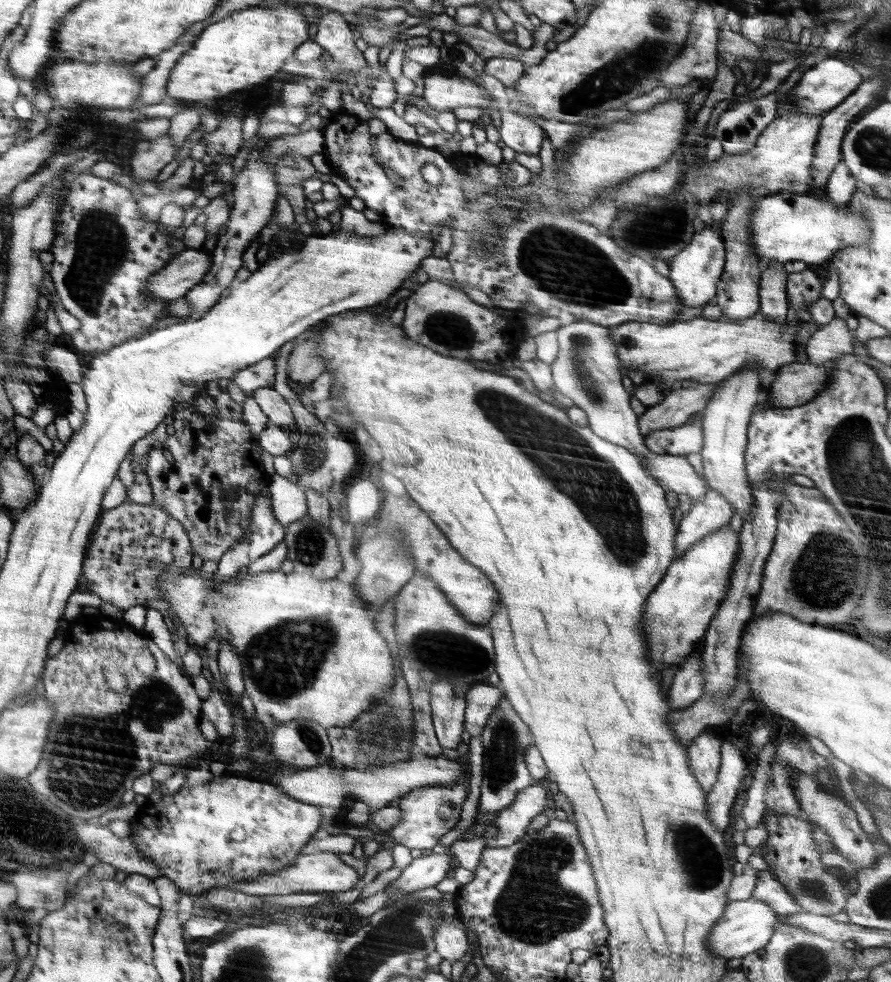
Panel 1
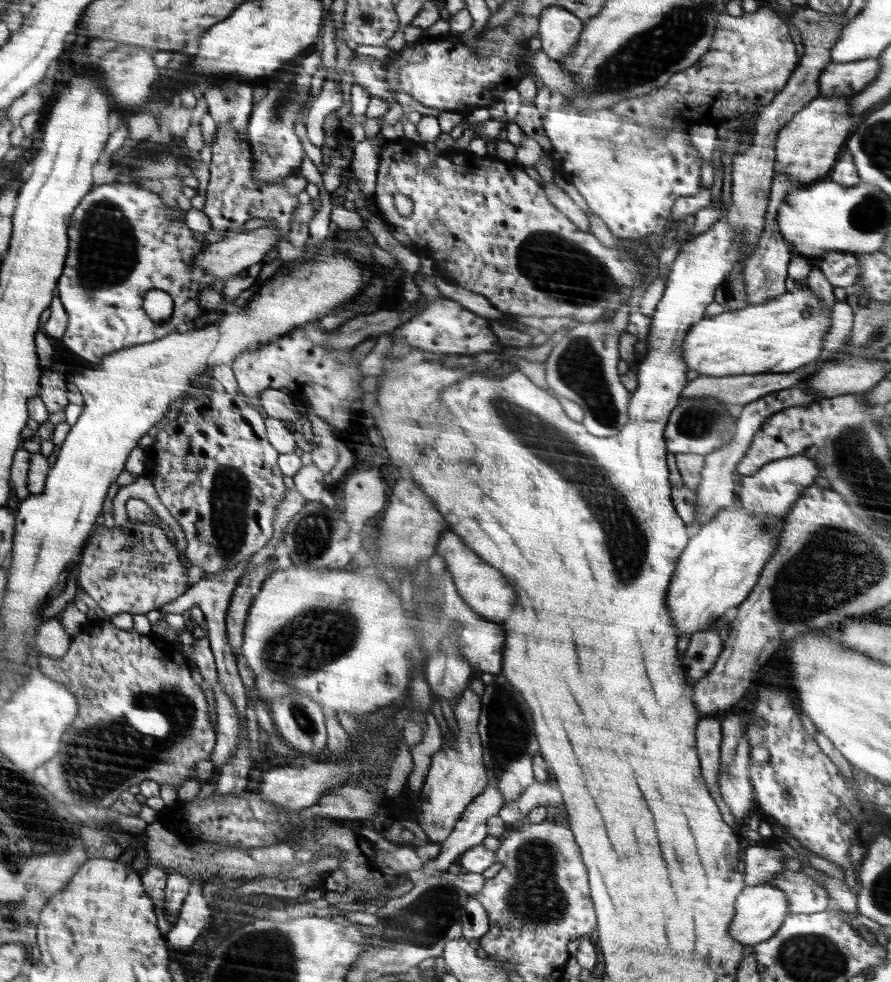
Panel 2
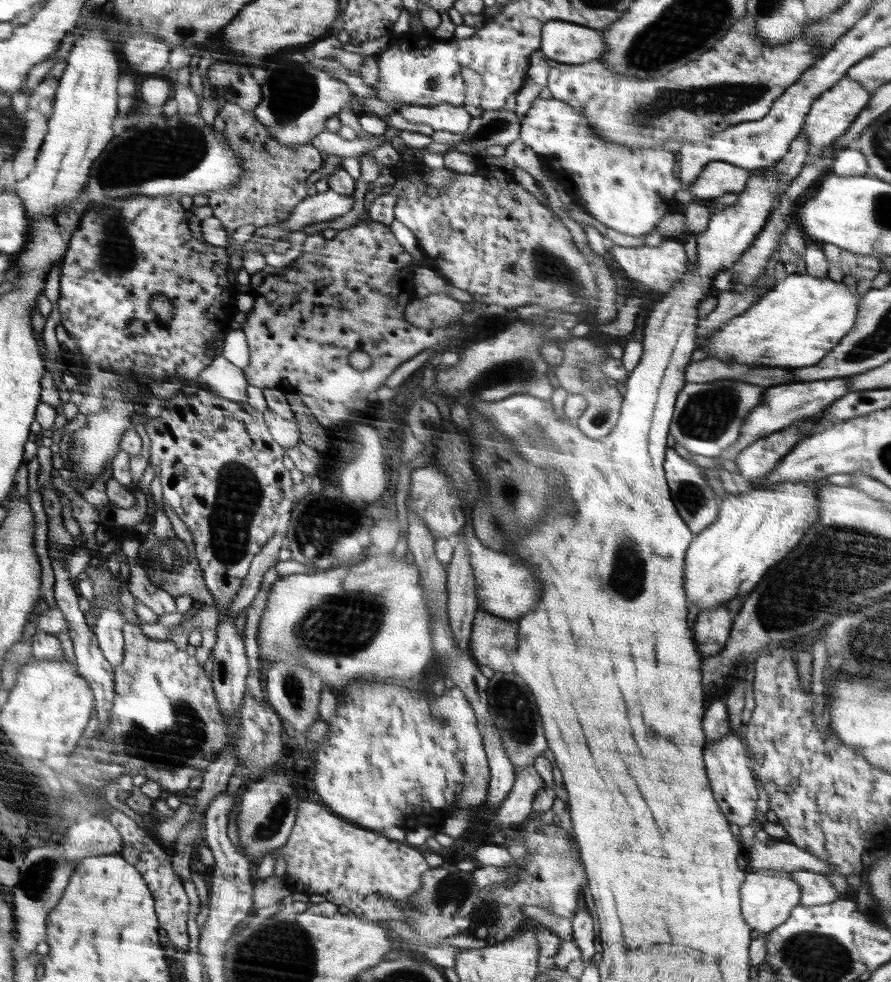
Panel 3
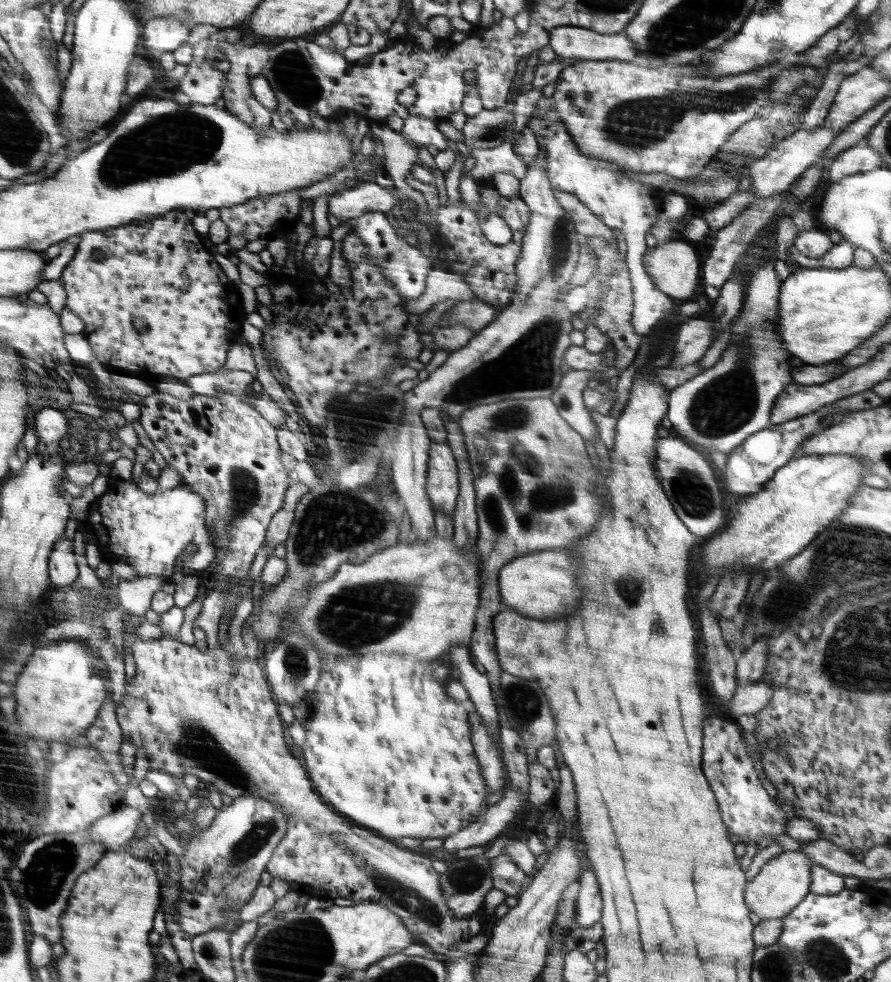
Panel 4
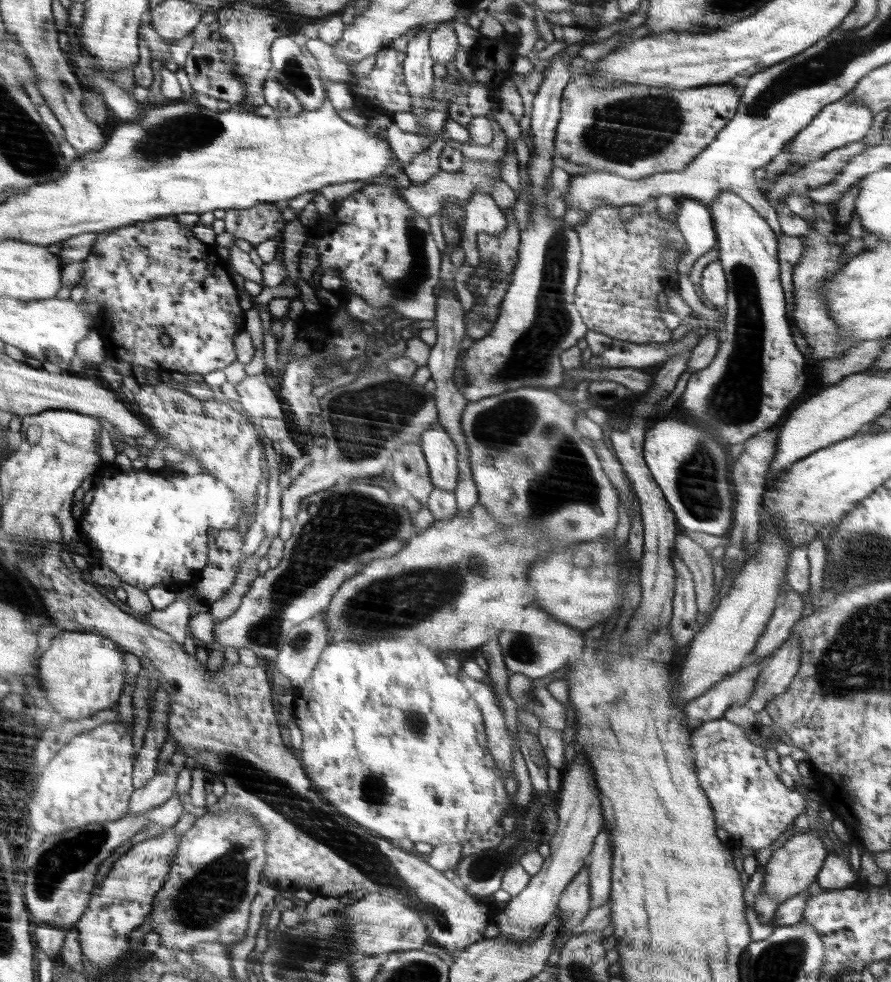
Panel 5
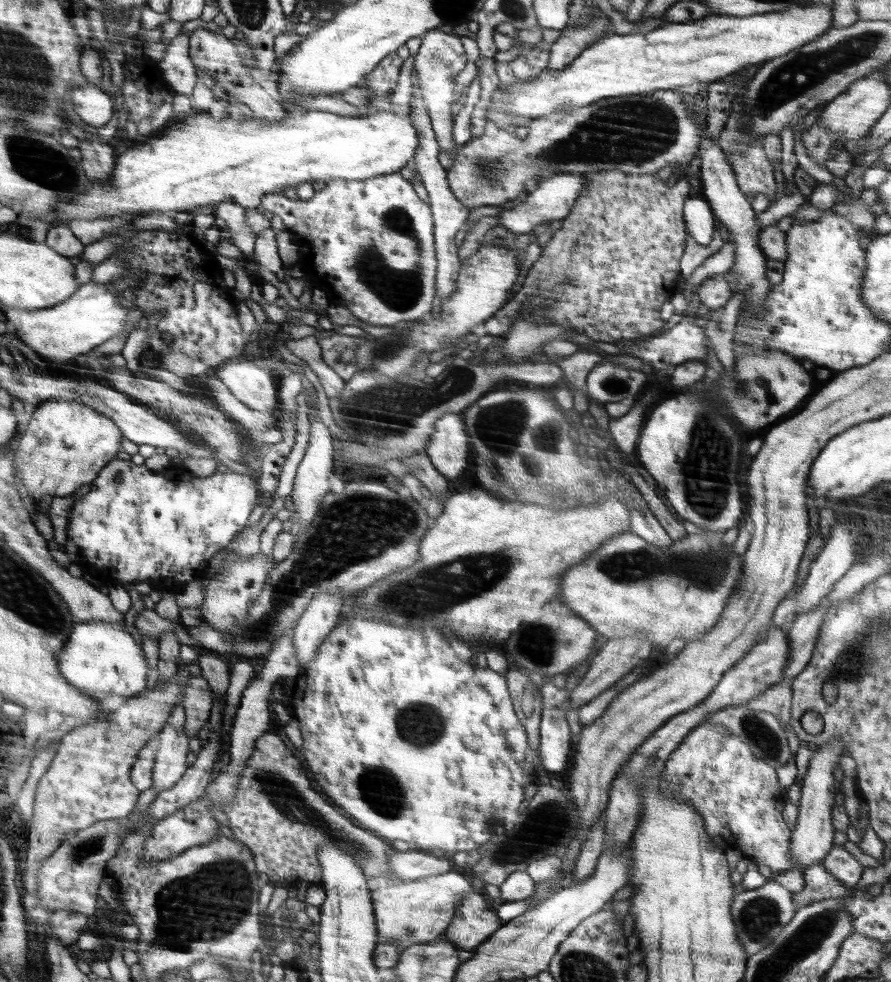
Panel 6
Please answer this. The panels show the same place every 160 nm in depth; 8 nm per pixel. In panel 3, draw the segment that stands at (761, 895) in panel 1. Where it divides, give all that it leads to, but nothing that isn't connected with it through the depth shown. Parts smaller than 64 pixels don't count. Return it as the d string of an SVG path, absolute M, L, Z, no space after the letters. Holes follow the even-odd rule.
M798 870L791 872L791 877L801 890L800 905L802 907L824 905L839 899L836 889L827 879L826 874Z

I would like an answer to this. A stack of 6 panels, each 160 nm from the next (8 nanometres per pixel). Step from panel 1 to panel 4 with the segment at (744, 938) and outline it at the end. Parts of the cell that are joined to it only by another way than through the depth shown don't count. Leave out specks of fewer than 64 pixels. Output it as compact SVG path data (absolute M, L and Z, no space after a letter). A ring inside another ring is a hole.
M784 851L767 861L760 872L748 881L746 897L748 907L761 921L786 917L809 893L811 883L809 856L798 851Z

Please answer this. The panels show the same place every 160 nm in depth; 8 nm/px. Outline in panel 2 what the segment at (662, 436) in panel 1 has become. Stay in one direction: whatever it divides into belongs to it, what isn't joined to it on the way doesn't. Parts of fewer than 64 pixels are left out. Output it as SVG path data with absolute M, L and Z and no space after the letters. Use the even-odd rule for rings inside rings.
M709 396L685 398L685 401L678 404L671 412L666 430L666 451L674 455L677 453L700 454L702 456L711 454L727 442L725 437L733 428L740 410L741 408L736 405L720 402Z

